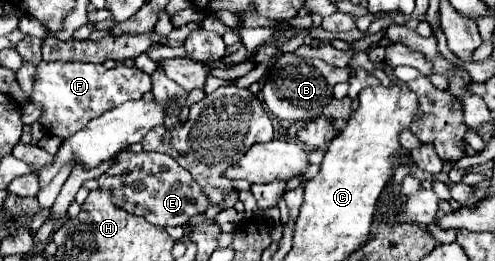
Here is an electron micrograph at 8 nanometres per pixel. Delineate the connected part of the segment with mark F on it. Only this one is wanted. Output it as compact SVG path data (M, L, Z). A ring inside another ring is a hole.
M41 62L35 72L35 92L31 102L43 108L43 114L39 122L43 124L45 132L65 140L69 134L81 130L93 116L101 116L107 110L113 110L115 106L121 106L129 100L141 100L145 92L152 88L151 76L145 74L139 68L127 68L123 64L117 64L113 70L107 70L103 64L69 64L69 62Z

